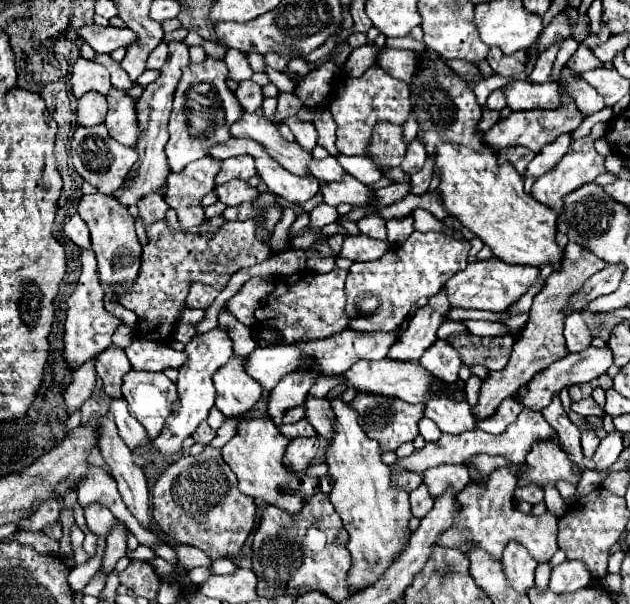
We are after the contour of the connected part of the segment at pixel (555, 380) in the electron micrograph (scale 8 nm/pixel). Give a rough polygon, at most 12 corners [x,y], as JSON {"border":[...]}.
{"border":[[608,347],[554,361],[516,399],[542,411],[564,387],[590,383],[612,365]]}

